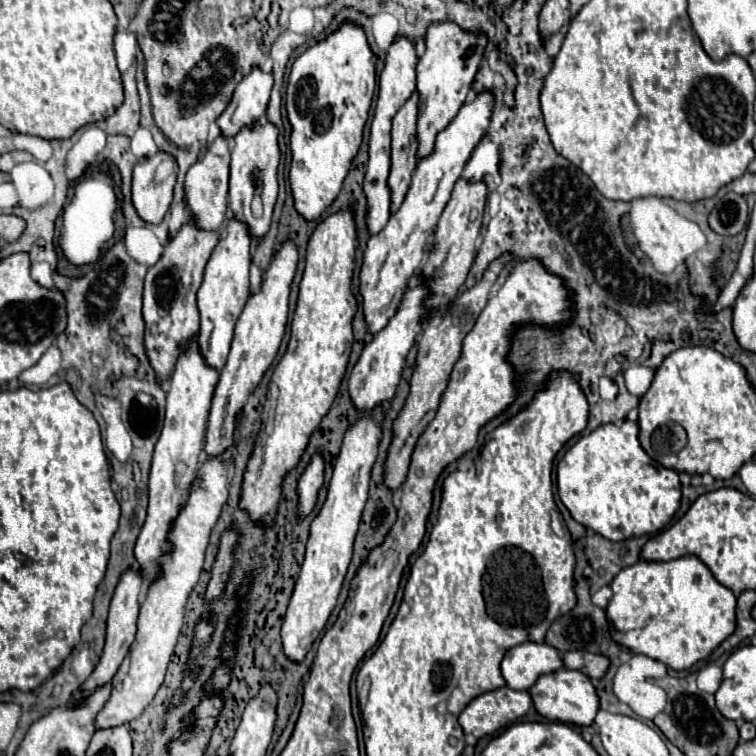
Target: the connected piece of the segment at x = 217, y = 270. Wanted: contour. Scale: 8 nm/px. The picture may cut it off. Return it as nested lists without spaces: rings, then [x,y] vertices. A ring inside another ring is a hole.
[[[228,217],[228,235],[218,241],[214,247],[206,271],[202,287],[198,289],[198,311],[200,311],[200,335],[198,335],[198,349],[200,355],[206,359],[206,365],[220,371],[226,365],[226,357],[230,351],[230,343],[234,337],[234,323],[246,305],[250,295],[248,283],[248,269],[250,269],[250,235],[248,227],[234,217]]]

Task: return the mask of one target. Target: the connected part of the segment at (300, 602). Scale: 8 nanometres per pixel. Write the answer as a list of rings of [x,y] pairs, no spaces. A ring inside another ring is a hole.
[[[376,407],[366,417],[358,419],[346,433],[342,451],[334,465],[334,475],[330,479],[326,501],[310,523],[310,537],[306,543],[306,555],[302,561],[302,569],[290,597],[290,605],[282,623],[282,643],[284,651],[292,661],[302,661],[320,631],[324,629],[328,617],[336,607],[338,593],[342,589],[342,581],[352,559],[352,543],[358,531],[358,523],[364,511],[364,503],[368,497],[368,483],[370,471],[376,461],[378,443],[382,437],[380,423],[382,423],[384,409]]]

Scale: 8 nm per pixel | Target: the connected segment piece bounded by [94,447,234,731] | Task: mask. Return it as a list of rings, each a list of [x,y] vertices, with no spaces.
[[[234,447],[226,449],[218,457],[206,459],[198,469],[198,485],[190,493],[186,505],[182,507],[178,519],[172,525],[170,541],[174,543],[174,551],[162,557],[162,577],[154,581],[150,589],[146,591],[146,597],[142,601],[142,609],[138,615],[136,639],[130,645],[128,657],[124,659],[124,663],[120,665],[118,673],[112,679],[110,699],[106,701],[104,709],[96,715],[96,721],[94,721],[96,731],[106,729],[106,727],[118,727],[140,717],[164,681],[164,673],[174,653],[178,633],[182,627],[184,605],[188,601],[192,587],[198,583],[210,531],[214,523],[218,521],[220,509],[228,497],[226,473],[228,473],[228,465],[232,463],[232,451]]]

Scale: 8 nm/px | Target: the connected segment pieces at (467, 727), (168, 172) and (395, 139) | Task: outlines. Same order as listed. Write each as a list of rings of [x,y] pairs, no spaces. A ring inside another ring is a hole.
[[[500,687],[474,697],[460,713],[458,723],[466,735],[480,739],[508,727],[510,723],[526,715],[530,707],[532,699],[528,691]]]
[[[156,153],[136,163],[132,173],[132,203],[140,219],[160,223],[172,203],[178,165],[172,155]]]
[[[414,93],[392,119],[392,151],[390,151],[390,213],[396,213],[410,187],[416,169],[416,119],[418,119],[418,93]]]

